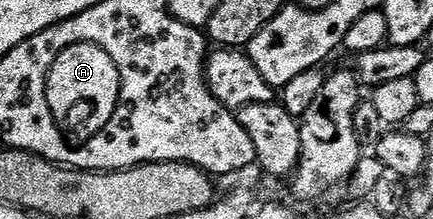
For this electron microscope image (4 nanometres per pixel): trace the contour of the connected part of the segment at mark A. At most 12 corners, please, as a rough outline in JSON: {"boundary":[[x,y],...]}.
{"boundary":[[89,42],[56,55],[47,104],[58,127],[89,138],[121,94],[110,54]]}

